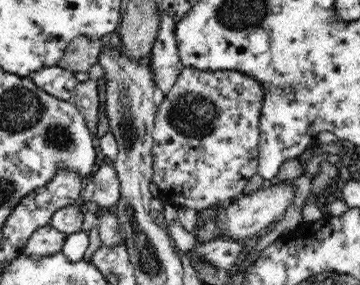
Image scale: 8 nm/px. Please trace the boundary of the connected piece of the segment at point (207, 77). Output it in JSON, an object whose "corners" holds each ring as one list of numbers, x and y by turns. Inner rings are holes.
{"corners":[[184,67,155,114,151,168,162,201,177,208,202,211,240,196,246,183,258,173,260,119,266,97,263,83,250,75,228,69]]}

